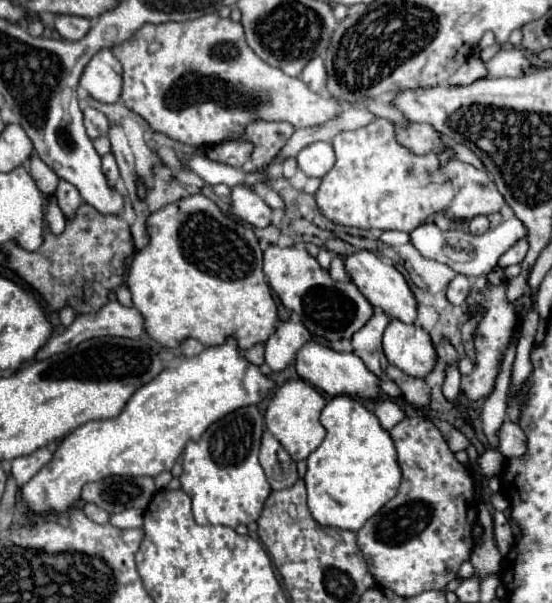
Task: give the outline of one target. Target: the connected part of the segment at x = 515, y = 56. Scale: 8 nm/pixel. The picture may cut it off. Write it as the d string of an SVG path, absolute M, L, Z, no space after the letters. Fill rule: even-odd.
M508 47L502 49L494 59L490 59L486 67L492 77L522 77L534 65L524 51L516 47Z

